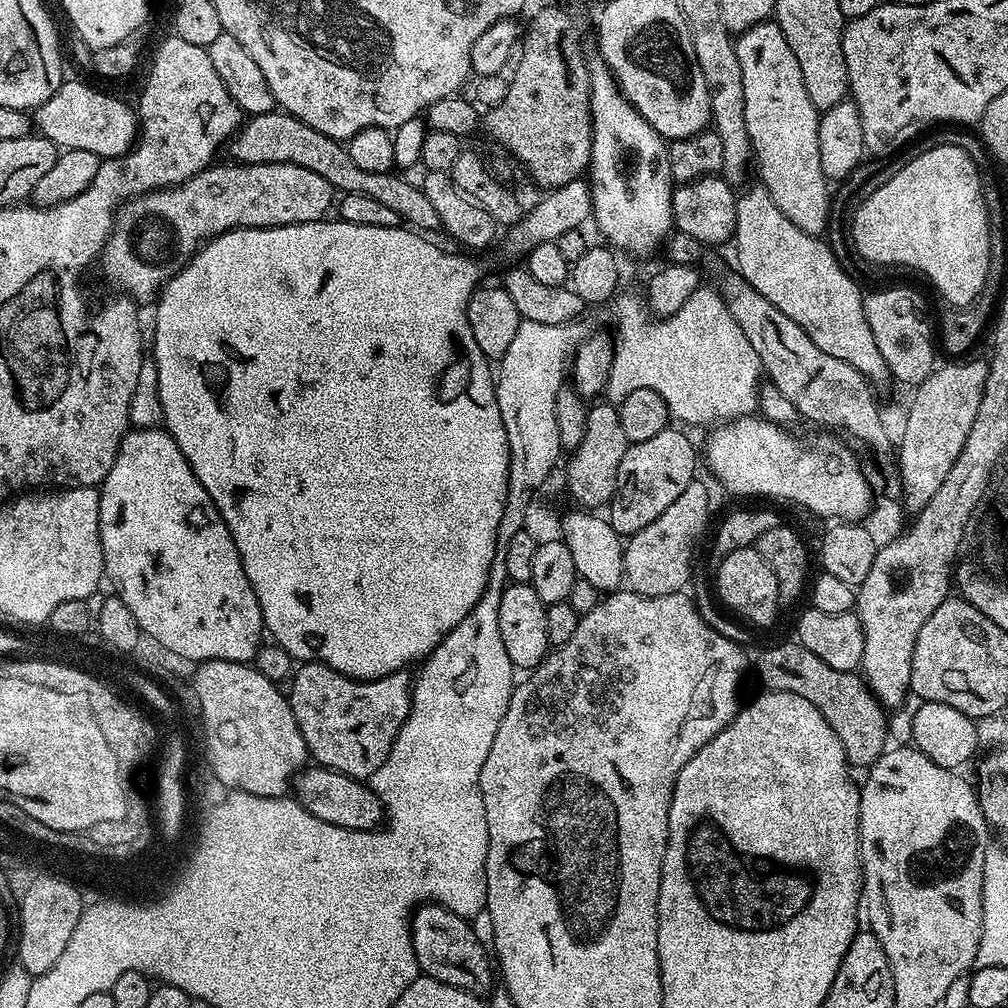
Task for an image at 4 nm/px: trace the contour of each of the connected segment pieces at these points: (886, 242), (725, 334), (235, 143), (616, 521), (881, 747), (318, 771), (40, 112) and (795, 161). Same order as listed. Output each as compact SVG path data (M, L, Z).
M956 144L925 147L894 178L870 194L850 216L850 240L855 251L872 264L901 264L917 268L945 296L949 305L964 308L974 302L986 282L990 262L988 211L980 181L982 173L964 148Z
M700 286L696 292L690 294L686 298L685 304L672 316L661 316L653 318L650 315L649 309L646 307L645 301L640 300L636 296L621 295L615 301L616 304L616 332L614 331L614 343L616 345L616 353L614 354L614 362L610 370L610 378L608 379L608 388L614 390L617 401L626 398L626 394L632 393L633 390L658 390L658 394L662 394L662 402L666 402L668 407L669 417L681 420L679 423L684 424L708 424L707 426L715 425L717 422L727 422L736 420L740 416L750 416L757 411L758 408L758 393L762 383L762 369L760 367L760 359L758 354L754 354L754 346L750 346L750 341L746 339L746 334L742 334L742 326L738 326L738 322L734 322L734 318L730 314L730 310L726 306L726 302L720 296L719 291L715 287L705 288Z
M273 110L266 114L248 116L236 129L235 135L227 145L231 159L237 164L293 164L306 166L306 170L314 170L314 174L322 174L326 182L332 184L337 193L362 194L366 198L374 198L394 210L405 225L424 234L432 234L440 228L438 213L426 198L423 187L419 183L411 184L408 180L396 176L395 171L373 174L371 170L358 170L354 158L350 158L347 147L341 141L330 138L314 126L306 126L289 112Z
M669 426L662 430L662 434L654 434L654 438L649 438L647 442L629 444L626 454L622 458L622 466L618 466L618 486L612 495L612 503L607 505L606 518L614 526L614 530L622 538L633 536L642 526L650 526L662 510L668 509L682 490L690 486L692 480L697 479L696 472L696 448L692 445L692 440L679 427Z
M799 642L791 643L776 644L757 658L756 672L764 683L763 687L770 692L793 692L798 694L798 698L806 698L806 702L810 702L810 706L814 706L818 714L830 722L830 730L838 734L838 742L842 742L849 765L856 767L857 764L861 770L867 769L890 744L884 705L868 689L863 675L834 670L826 666L818 654L810 654L806 646Z
M305 767L295 777L294 799L302 805L307 815L322 818L322 822L330 822L339 828L370 832L381 827L386 820L382 802L372 787L365 781L336 772L332 768Z
M65 79L60 89L41 104L34 112L34 128L39 135L56 144L57 149L73 148L74 150L90 150L90 154L98 154L101 158L124 156L132 149L138 139L138 116L132 112L116 96L107 96L80 80Z
M765 22L735 37L738 66L742 66L742 94L746 104L746 130L750 134L754 168L760 171L759 183L774 198L774 206L806 234L823 237L828 231L828 209L830 207L830 184L824 178L822 164L818 158L818 109L810 102L806 86L802 82L802 69L798 67L798 58L786 42L779 24Z

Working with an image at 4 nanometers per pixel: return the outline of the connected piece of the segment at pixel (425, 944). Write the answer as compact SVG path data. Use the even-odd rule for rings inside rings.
M421 904L412 914L412 945L416 966L423 975L438 982L446 982L446 986L454 986L458 990L466 990L484 998L494 988L494 964L486 944L484 949L483 942L468 924L471 923L465 917L454 914L441 904Z

